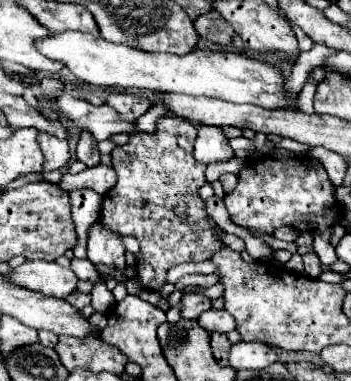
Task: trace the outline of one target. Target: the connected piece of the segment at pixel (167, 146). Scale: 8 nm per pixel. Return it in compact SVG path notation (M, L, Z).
M164 116L158 120L158 128L154 134L132 134L130 142L124 146L116 146L112 150L114 170L118 174L116 186L106 194L100 222L124 236L134 236L140 242L140 254L136 264L136 280L148 292L158 292L160 286L166 284L166 274L172 266L182 262L202 262L212 258L212 252L218 252L222 244L220 228L204 210L204 200L198 196L198 190L206 184L204 170L206 166L196 162L192 156L196 140L196 128L186 120L176 116Z

